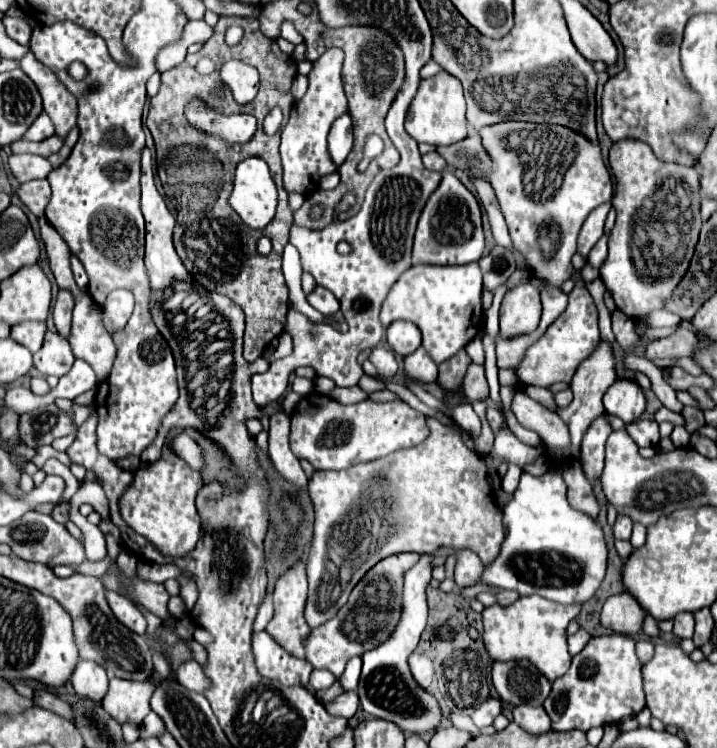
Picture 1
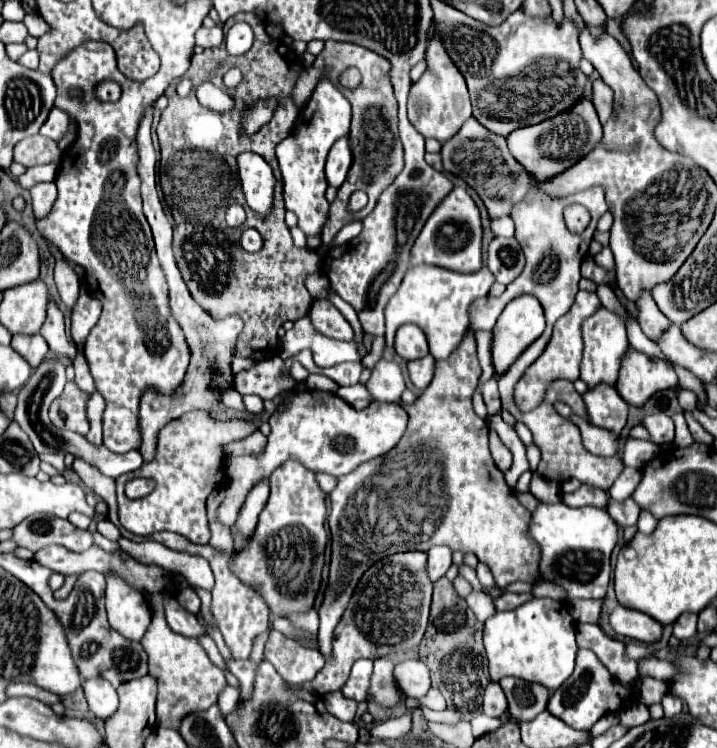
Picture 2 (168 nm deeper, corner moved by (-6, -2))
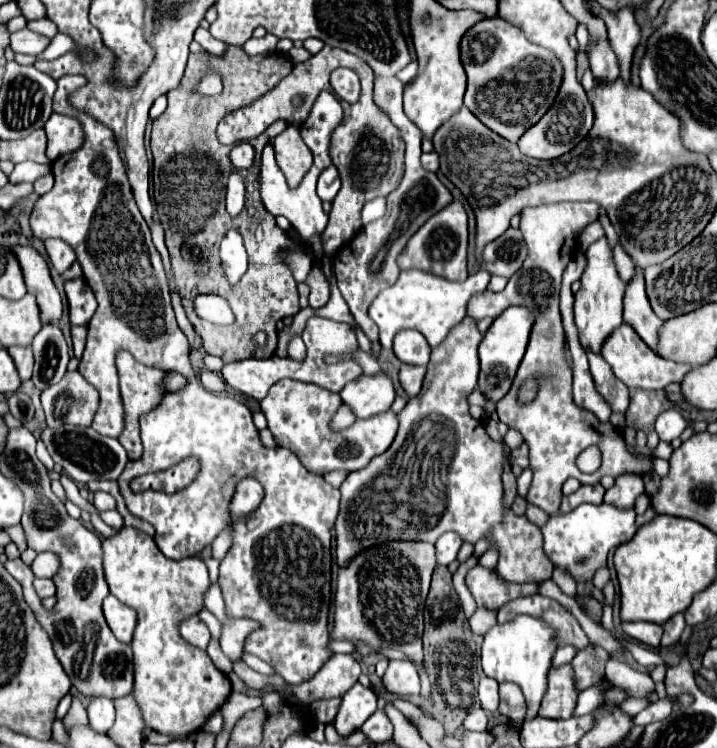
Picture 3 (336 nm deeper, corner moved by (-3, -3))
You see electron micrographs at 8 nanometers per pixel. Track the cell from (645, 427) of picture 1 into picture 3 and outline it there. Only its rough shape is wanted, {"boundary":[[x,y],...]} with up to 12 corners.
{"boundary":[[675,410],[663,412],[655,422],[661,440],[681,436],[687,422]]}

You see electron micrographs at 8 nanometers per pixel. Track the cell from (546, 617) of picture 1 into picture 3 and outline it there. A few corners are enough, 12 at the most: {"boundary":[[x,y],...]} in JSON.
{"boundary":[[521,614],[495,624],[483,672],[521,686],[535,718],[557,650],[555,628]]}

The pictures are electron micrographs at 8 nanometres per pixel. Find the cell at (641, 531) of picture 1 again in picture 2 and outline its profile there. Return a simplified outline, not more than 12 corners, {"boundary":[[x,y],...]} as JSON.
{"boundary":[[642,511],[638,519],[640,533],[652,533],[656,519],[650,511]]}

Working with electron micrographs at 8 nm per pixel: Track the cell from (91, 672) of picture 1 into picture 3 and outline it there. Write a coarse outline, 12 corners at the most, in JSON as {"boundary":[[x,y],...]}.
{"boundary":[[93,696],[87,714],[97,732],[115,722],[113,700]]}

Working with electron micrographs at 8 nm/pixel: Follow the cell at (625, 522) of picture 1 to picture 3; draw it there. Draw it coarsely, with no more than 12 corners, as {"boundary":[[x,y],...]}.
{"boundary":[[623,474],[605,492],[605,504],[631,510],[645,492],[641,476]]}

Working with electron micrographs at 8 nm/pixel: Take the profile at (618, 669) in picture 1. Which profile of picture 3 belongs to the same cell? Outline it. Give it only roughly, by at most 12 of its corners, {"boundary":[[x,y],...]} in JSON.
{"boundary":[[571,664],[549,672],[539,716],[567,720],[579,690]]}

